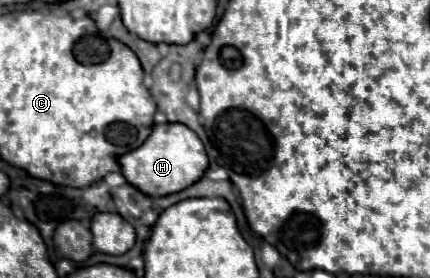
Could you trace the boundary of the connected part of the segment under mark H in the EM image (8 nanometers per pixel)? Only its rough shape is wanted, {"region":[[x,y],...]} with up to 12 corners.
{"region":[[182,123],[154,125],[118,163],[150,197],[182,191],[208,169]]}

